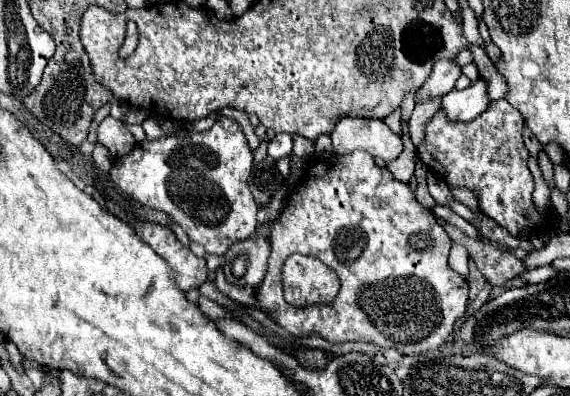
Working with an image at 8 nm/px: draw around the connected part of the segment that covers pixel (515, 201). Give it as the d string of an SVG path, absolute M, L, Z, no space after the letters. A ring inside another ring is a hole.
M506 99L494 101L482 115L468 123L448 121L446 115L438 111L426 125L426 139L416 151L418 157L450 187L476 191L482 213L508 229L510 235L518 235L518 231L526 227L540 229L552 225L548 220L550 214L542 217L532 205L534 179L528 169L528 151L522 143L522 129L522 115Z

